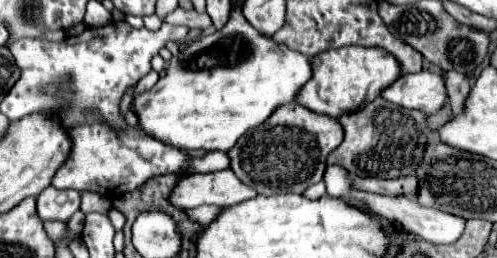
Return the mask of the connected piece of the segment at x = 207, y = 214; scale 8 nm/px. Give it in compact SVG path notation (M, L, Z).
M200 206L200 208L194 208L194 210L188 210L186 216L198 224L208 224L212 222L212 218L216 218L216 214L220 212L220 208L214 208L214 206Z

